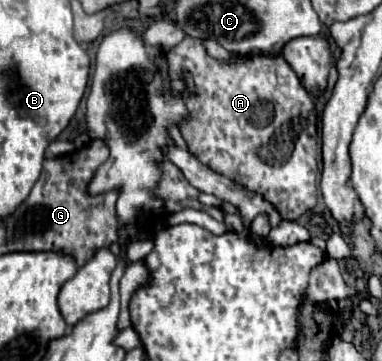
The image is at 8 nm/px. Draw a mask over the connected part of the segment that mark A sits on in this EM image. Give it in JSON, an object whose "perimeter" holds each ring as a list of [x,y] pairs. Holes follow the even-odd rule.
{"perimeter":[[[185,37],[179,45],[167,51],[171,95],[179,97],[185,93],[185,73],[193,75],[195,93],[187,99],[187,117],[179,123],[181,135],[187,149],[215,173],[221,173],[249,191],[263,195],[273,203],[283,219],[295,221],[317,205],[317,113],[313,95],[301,85],[295,71],[283,57],[241,57],[231,55],[227,61],[219,61],[205,51],[201,39]],[[285,147],[293,147],[285,161]]]}

